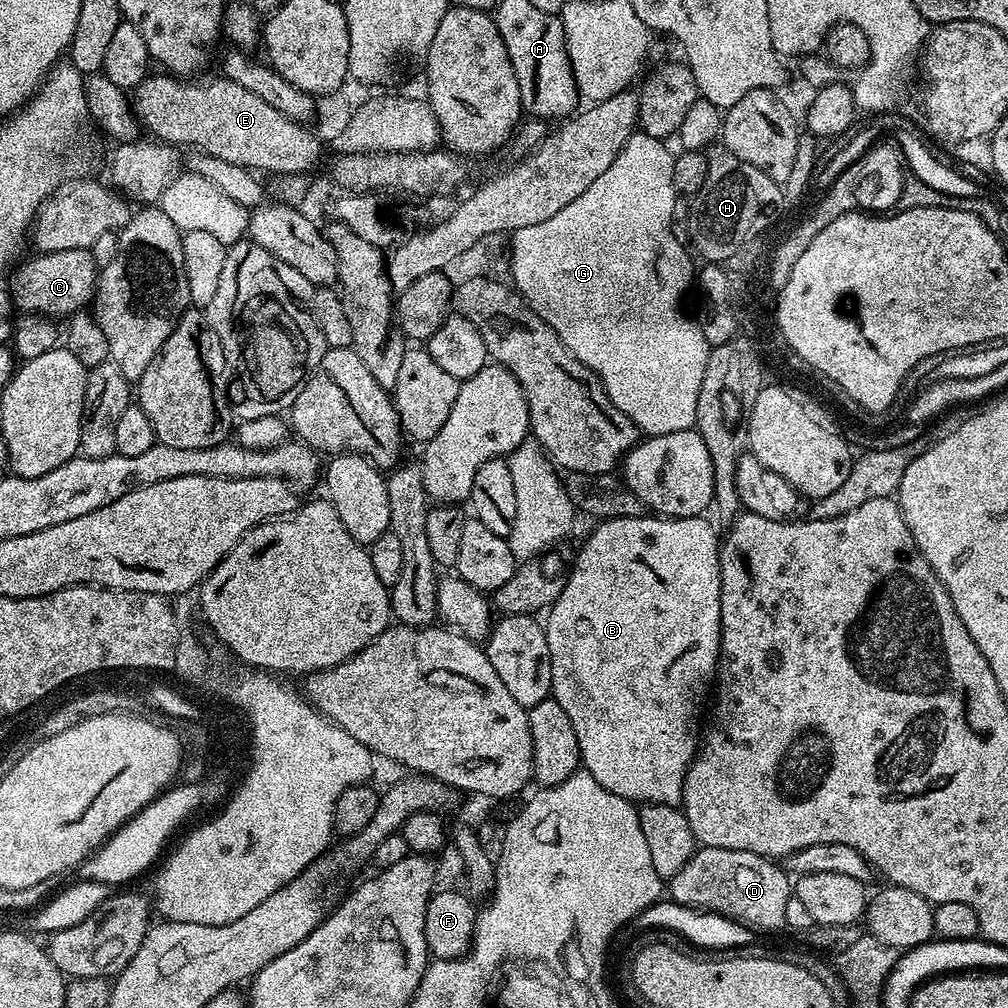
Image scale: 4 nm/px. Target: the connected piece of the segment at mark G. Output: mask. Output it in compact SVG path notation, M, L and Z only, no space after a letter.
M637 131L610 162L610 170L590 182L590 190L578 194L554 218L546 218L538 226L522 226L510 236L515 291L600 379L610 402L649 437L686 431L695 425L698 390L710 351L703 327L680 309L684 291L694 283L694 260L672 229L678 193L672 181L674 152L668 146Z

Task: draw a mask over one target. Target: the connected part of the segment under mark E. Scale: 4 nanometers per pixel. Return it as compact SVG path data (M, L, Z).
M150 74L145 78L142 83L134 90L134 113L136 119L139 121L139 127L149 132L149 137L155 138L157 141L163 142L167 145L191 146L193 149L200 149L204 153L213 155L214 158L220 158L223 162L230 162L238 166L249 169L257 170L261 168L264 172L276 172L275 174L308 174L308 171L315 166L320 160L320 140L312 132L307 132L303 123L286 118L278 110L274 110L274 106L270 106L266 102L262 102L262 98L258 98L258 94L250 94L250 90L246 90L246 86L238 86L238 82L227 78L219 78L220 80L200 80L197 84L191 84L191 79L177 78L172 74L163 74L164 76L156 76Z

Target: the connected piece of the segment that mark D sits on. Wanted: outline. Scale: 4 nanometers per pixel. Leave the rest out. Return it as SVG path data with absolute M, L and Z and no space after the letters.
M700 846L695 849L689 861L667 881L666 892L674 903L716 912L760 934L776 932L785 927L786 902L790 902L794 894L794 884L789 873L775 859L750 854L746 850Z

